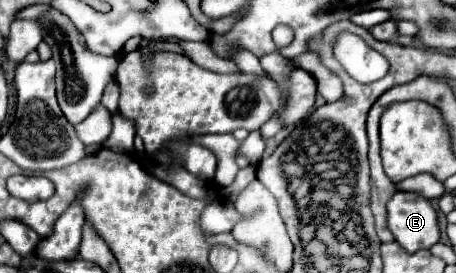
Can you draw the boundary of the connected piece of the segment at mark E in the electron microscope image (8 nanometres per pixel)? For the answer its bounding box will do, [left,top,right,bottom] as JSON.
[387,192,439,252]

